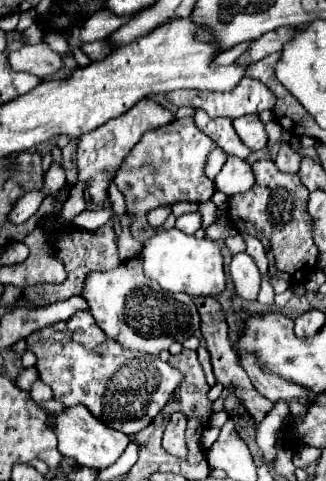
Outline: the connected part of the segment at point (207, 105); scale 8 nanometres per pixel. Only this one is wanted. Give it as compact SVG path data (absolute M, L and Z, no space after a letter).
M244 77L234 91L214 93L214 91L172 91L168 93L168 101L174 105L190 105L194 109L204 109L212 119L214 117L242 117L250 113L260 113L272 109L276 105L276 95L262 83L250 77Z

